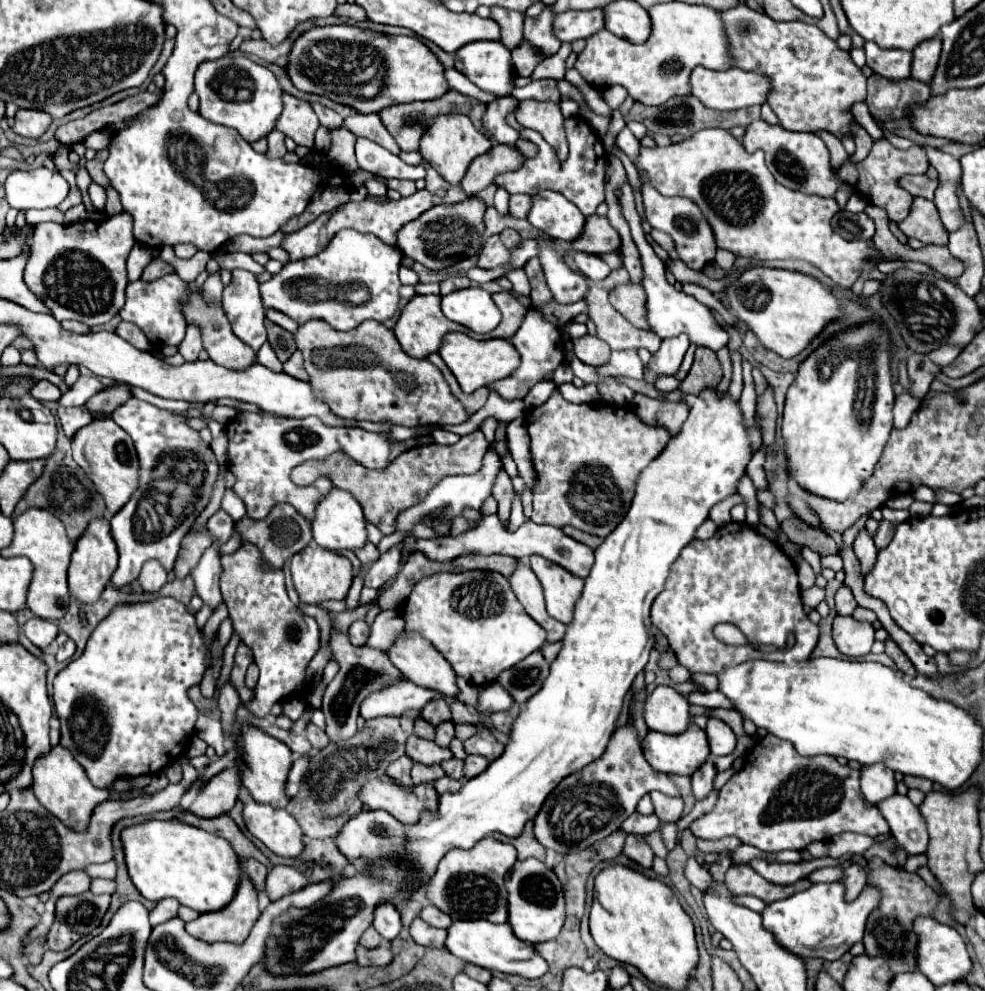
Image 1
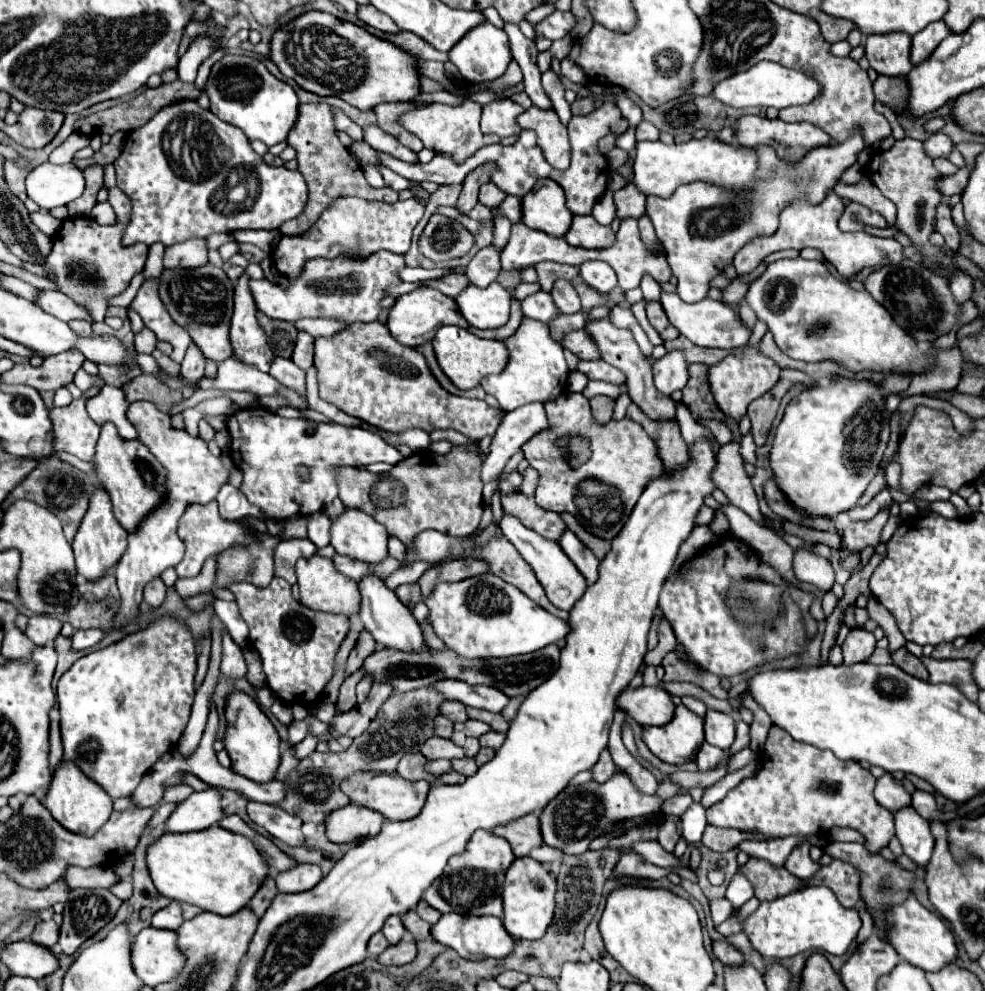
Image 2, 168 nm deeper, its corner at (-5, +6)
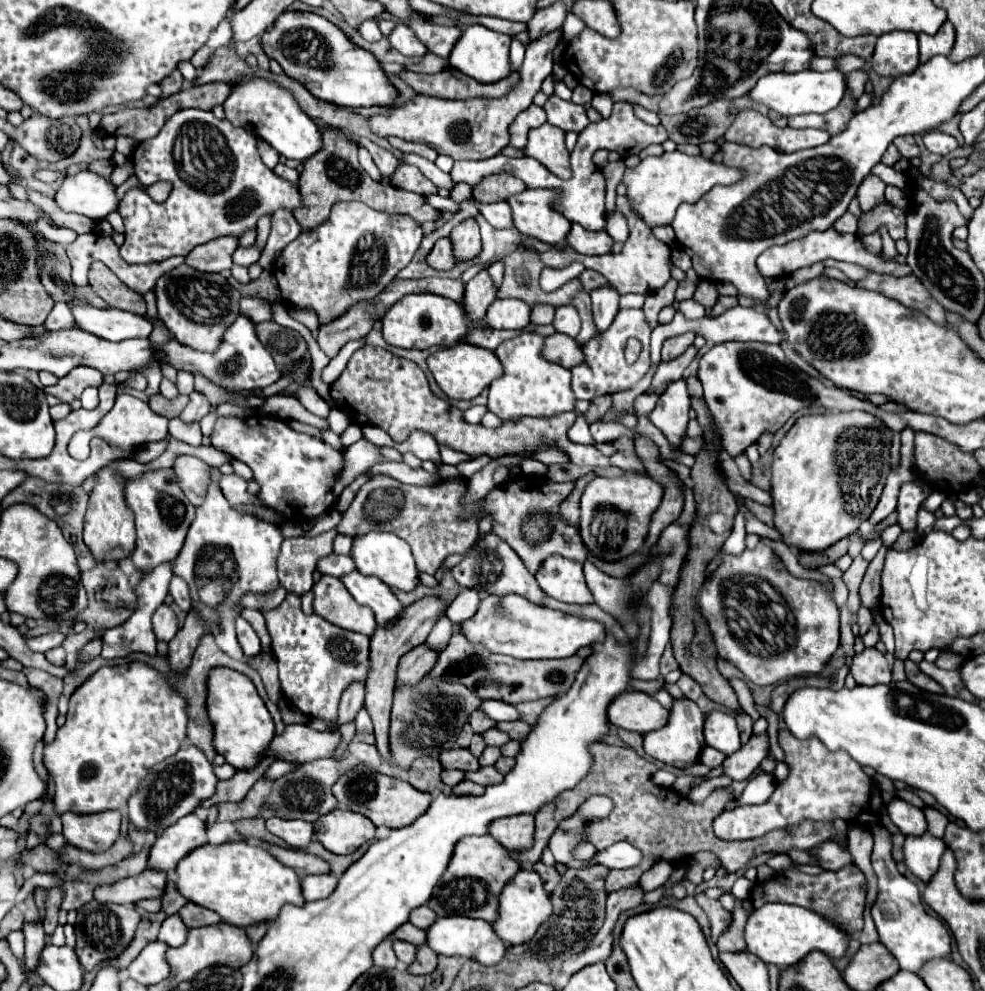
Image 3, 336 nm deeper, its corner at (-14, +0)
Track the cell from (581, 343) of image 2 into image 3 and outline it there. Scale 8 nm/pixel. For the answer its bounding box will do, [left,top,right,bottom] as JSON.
[544,334,584,368]

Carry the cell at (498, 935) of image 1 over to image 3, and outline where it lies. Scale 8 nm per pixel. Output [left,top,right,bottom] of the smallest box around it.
[426,916,506,966]

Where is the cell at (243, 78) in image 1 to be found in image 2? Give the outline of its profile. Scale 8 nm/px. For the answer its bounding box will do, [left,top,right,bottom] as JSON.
[205,54,299,146]

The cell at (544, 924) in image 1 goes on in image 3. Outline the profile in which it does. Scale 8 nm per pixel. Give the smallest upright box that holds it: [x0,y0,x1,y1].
[492,870,552,946]

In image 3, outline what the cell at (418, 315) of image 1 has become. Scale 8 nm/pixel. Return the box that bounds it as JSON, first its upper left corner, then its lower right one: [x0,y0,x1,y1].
[382,294,484,350]

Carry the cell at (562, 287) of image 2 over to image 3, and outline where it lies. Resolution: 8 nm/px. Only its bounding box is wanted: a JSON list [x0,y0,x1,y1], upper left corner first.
[552,306,580,338]

